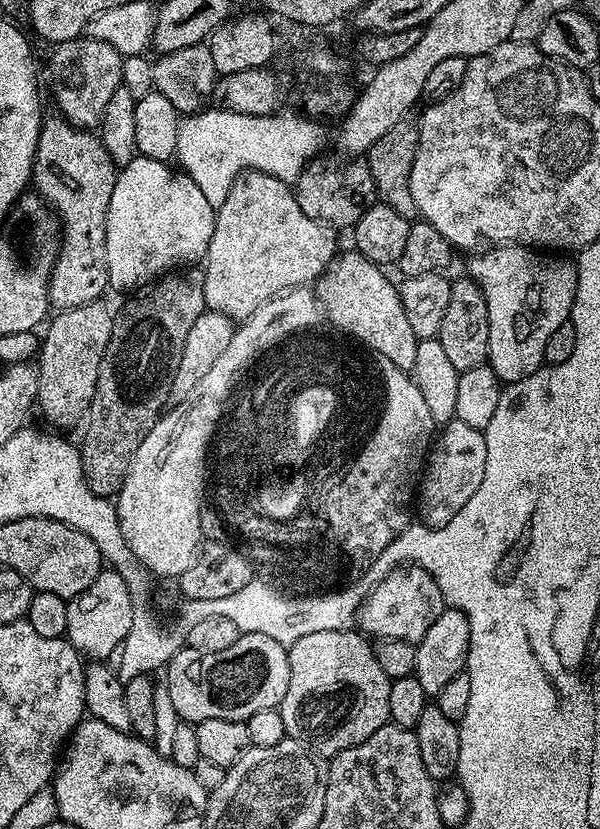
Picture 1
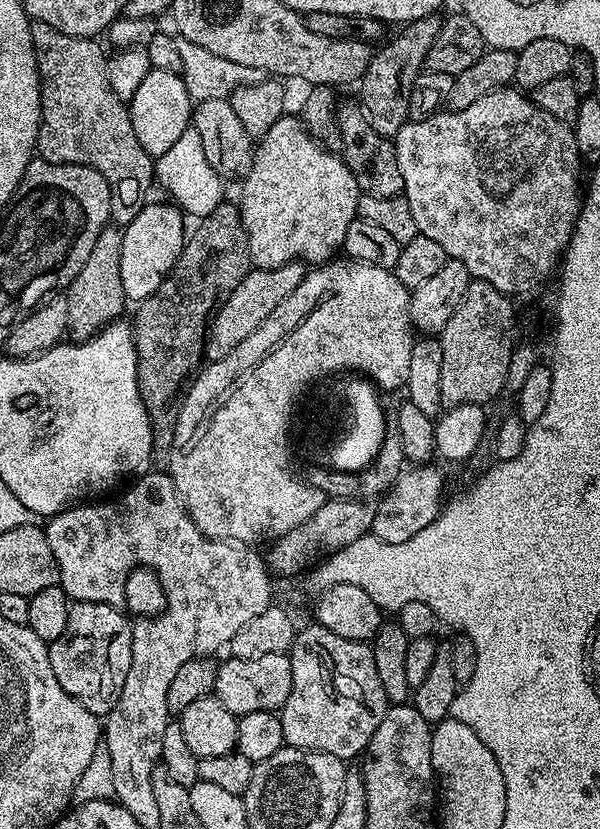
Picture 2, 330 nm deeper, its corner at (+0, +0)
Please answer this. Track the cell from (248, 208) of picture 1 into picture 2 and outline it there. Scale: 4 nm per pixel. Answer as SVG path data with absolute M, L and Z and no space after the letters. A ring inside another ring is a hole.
M291 114L280 116L278 122L274 122L274 126L270 126L270 130L266 130L266 134L259 137L258 143L255 145L252 153L252 165L248 173L244 175L242 181L242 187L244 187L244 189L240 192L240 200L238 199L240 221L246 230L250 258L255 267L277 268L278 266L289 264L295 260L299 260L308 266L319 266L325 262L331 261L333 257L343 249L346 230L350 227L350 222L357 219L356 207L360 201L362 189L358 186L356 175L348 169L347 163L345 163L339 155L337 155L338 157L336 157L336 155L337 153L335 151L325 148L316 137L308 133L308 129L305 128L303 120L296 114L292 114L292 116Z

